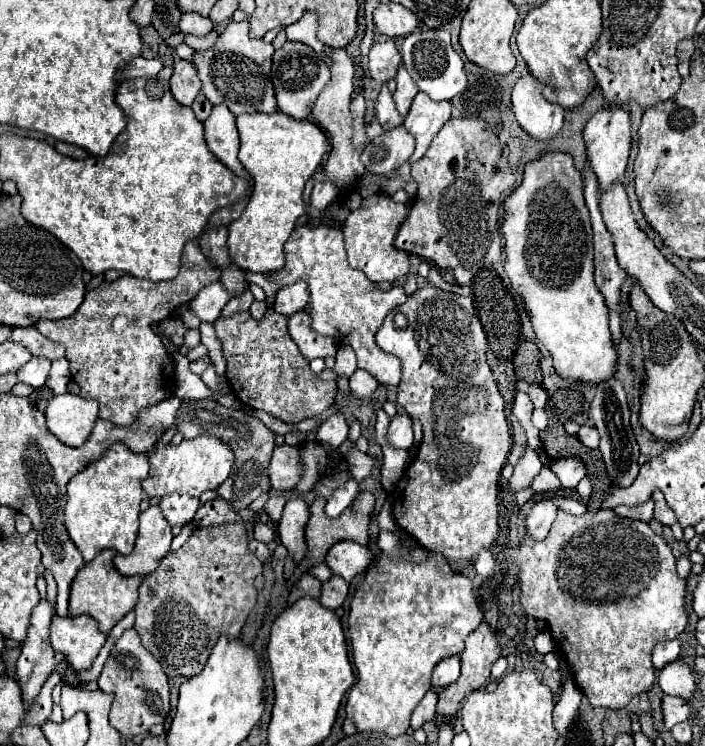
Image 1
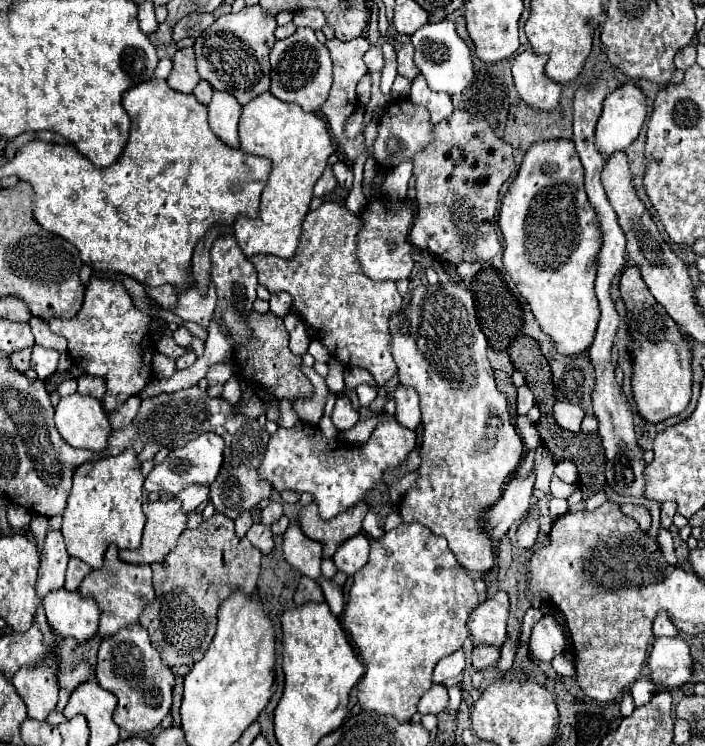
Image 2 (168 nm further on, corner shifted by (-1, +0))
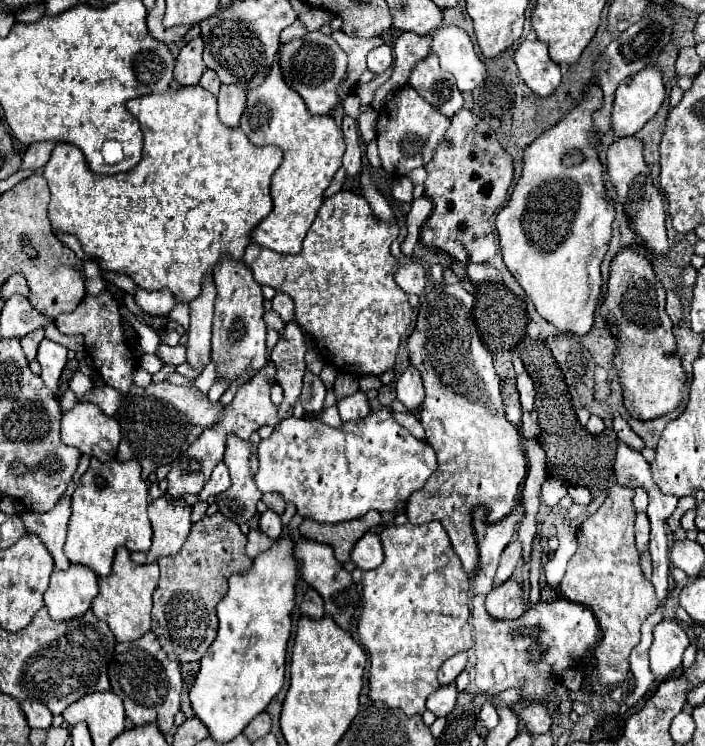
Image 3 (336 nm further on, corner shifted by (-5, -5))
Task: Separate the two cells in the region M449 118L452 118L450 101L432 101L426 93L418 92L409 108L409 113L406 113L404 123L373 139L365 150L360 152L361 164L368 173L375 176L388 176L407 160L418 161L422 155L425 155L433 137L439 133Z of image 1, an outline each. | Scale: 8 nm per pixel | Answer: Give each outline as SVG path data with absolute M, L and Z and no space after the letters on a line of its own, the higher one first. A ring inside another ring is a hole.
M418 92L413 104L406 113L402 125L415 139L416 146L410 161L418 161L425 155L427 148L442 126L452 118L452 104L450 101L432 101L426 93Z
M399 125L373 139L365 150L360 152L361 164L368 173L375 176L388 176L410 160L415 146L414 137L403 125Z

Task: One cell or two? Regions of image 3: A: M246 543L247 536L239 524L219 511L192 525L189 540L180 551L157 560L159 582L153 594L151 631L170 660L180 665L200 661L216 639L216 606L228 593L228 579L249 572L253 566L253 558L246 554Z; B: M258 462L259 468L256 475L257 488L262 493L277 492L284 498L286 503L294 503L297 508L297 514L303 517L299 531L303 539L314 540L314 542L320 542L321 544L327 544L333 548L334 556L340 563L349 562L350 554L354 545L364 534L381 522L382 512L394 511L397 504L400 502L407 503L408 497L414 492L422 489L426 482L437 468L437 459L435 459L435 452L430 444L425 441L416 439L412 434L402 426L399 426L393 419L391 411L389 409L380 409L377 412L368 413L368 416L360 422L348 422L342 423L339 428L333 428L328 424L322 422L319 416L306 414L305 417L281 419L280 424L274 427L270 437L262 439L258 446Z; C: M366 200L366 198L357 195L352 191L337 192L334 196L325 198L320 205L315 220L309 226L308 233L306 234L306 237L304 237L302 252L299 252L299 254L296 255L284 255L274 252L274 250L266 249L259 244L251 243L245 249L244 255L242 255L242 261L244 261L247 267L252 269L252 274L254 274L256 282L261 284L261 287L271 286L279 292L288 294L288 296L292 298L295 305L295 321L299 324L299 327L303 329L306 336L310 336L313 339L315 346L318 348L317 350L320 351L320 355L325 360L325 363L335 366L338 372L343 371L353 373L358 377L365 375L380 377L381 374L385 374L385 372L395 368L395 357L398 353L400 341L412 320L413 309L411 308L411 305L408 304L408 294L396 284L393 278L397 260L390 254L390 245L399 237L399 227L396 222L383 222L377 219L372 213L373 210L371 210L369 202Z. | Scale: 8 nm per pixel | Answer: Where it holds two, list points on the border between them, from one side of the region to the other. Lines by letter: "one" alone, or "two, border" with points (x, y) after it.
A: one
B: two, border (379, 513), (370, 510), (359, 517), (335, 523), (321, 523), (308, 516), (303, 518)
C: one

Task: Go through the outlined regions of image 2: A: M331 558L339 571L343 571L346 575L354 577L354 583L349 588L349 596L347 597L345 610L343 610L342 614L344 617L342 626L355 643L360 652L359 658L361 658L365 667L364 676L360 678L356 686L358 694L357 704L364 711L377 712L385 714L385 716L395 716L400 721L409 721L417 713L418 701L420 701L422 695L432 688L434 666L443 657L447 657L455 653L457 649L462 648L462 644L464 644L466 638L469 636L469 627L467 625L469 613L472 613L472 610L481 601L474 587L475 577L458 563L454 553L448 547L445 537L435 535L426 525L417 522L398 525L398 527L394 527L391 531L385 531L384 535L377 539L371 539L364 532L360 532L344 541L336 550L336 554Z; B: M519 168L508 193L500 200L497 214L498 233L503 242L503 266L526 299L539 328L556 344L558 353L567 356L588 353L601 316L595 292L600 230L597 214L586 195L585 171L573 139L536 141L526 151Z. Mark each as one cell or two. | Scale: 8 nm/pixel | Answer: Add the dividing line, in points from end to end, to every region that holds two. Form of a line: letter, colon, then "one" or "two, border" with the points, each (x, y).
A: two, border (370, 538), (368, 540), (370, 545), (368, 560), (364, 566), (352, 575)
B: one

